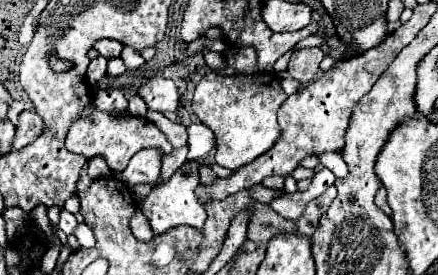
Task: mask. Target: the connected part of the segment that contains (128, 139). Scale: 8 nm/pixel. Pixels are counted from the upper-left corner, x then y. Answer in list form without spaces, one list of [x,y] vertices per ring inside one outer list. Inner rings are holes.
[[[89,105],[89,109],[81,111],[81,119],[73,121],[73,125],[69,127],[69,133],[65,137],[65,149],[71,149],[71,153],[83,155],[85,159],[101,157],[107,161],[107,165],[115,173],[121,173],[127,167],[129,159],[145,147],[159,147],[163,153],[169,153],[173,149],[169,145],[167,137],[157,129],[157,125],[153,125],[145,117],[135,117],[135,115],[117,117],[117,115],[95,109],[95,105]]]

